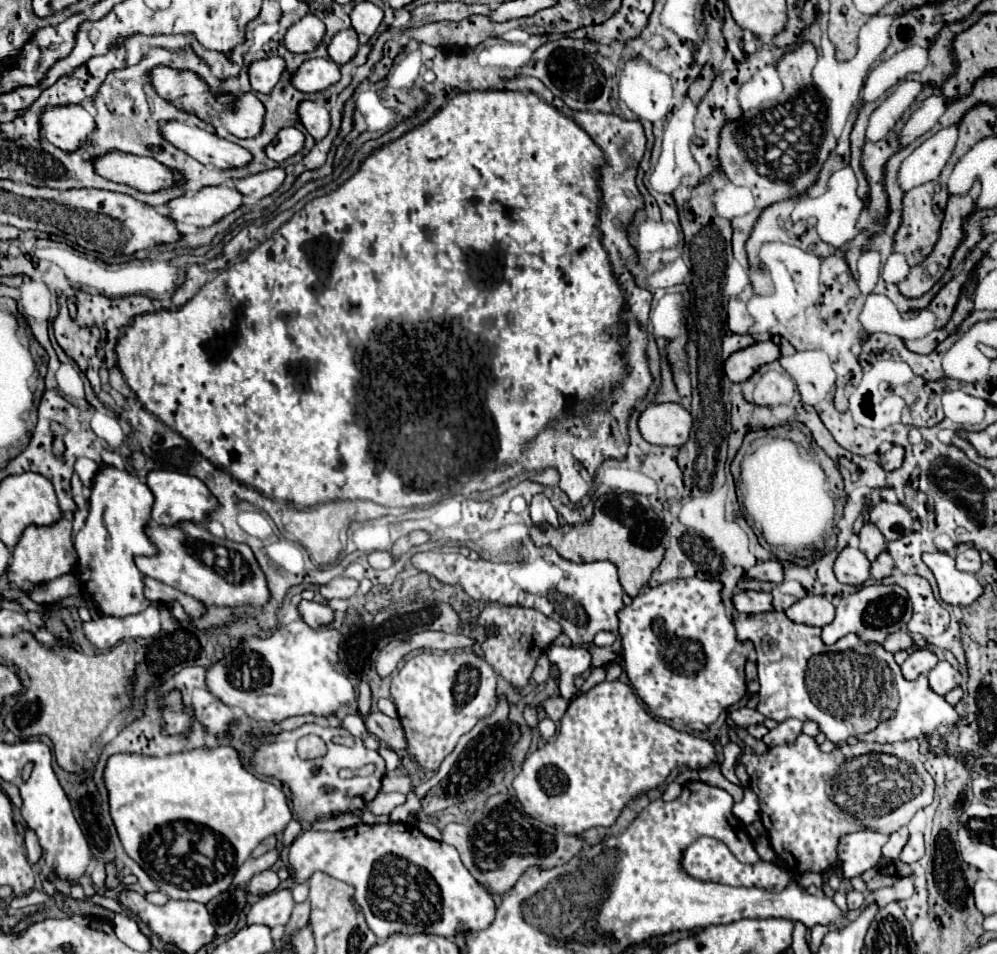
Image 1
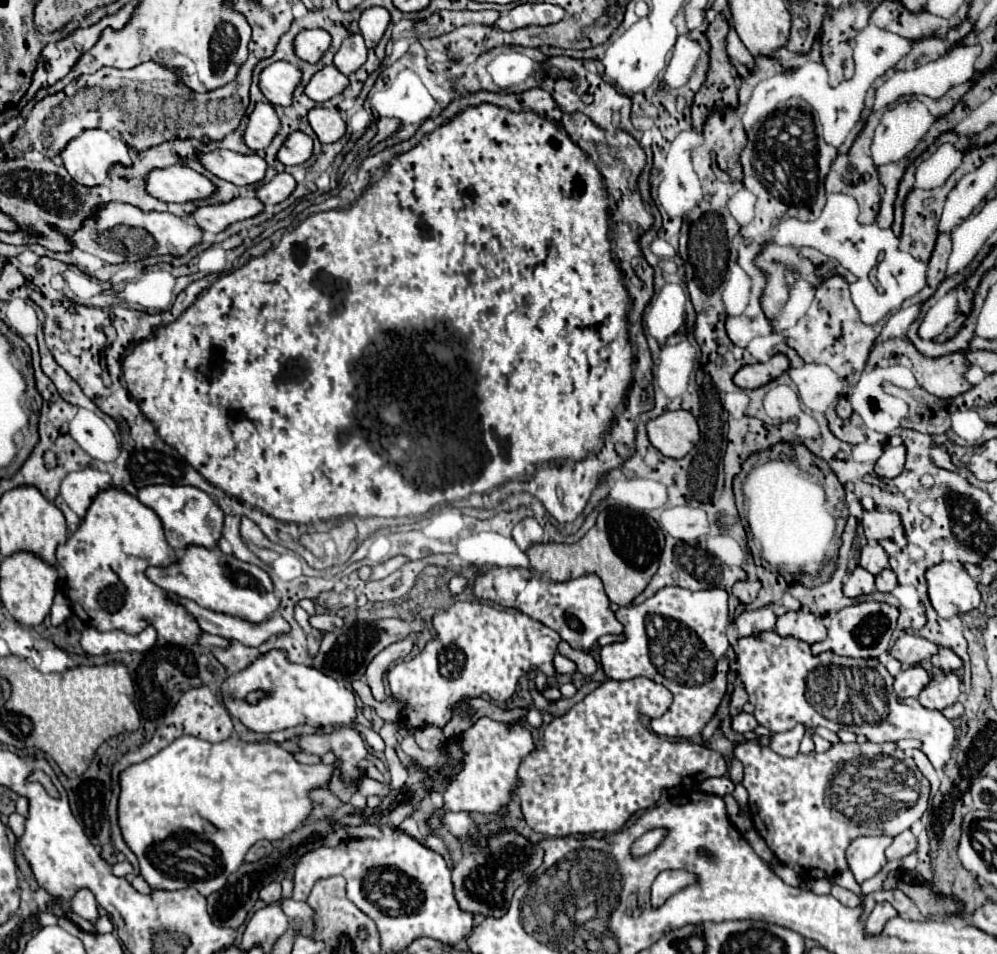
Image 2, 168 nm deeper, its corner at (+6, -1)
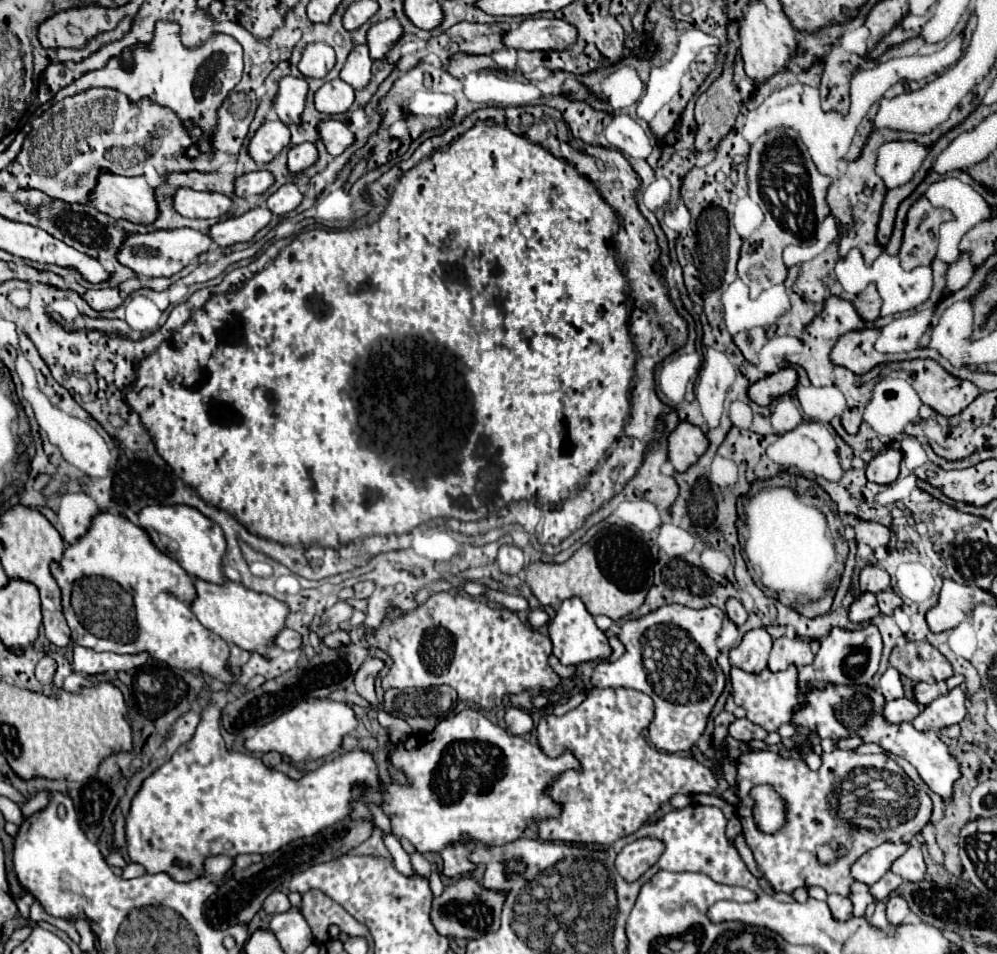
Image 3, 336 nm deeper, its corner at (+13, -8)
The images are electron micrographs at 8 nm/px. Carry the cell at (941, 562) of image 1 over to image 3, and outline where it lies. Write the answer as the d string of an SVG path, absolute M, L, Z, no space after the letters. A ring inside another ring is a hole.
M945 579L939 603L927 613L927 625L933 633L955 629L961 621L967 619L971 609L973 609L973 587Z

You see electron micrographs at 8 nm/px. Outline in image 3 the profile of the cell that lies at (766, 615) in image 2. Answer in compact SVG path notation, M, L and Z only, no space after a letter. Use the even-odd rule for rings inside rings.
M753 629L743 637L739 647L731 649L729 661L733 667L739 667L747 673L761 673L763 669L767 669L771 643L773 639L765 629Z

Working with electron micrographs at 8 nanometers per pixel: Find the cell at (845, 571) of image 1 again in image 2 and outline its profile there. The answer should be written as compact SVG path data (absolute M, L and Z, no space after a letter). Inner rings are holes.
M856 566L850 574L844 576L844 594L848 598L856 598L860 594L870 594L874 590L874 576L864 570L862 566Z

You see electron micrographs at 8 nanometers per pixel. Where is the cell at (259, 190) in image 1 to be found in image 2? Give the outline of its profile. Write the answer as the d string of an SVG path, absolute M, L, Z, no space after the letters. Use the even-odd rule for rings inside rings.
M278 172L270 182L262 184L256 190L256 198L264 204L278 204L284 198L288 198L292 194L292 190L296 188L296 180L292 178L292 174L288 172Z

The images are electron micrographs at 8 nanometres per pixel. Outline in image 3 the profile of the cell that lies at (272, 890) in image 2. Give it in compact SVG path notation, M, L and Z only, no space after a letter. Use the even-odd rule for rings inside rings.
M275 891L275 893L271 893L271 897L267 897L267 901L263 903L263 909L265 909L269 915L285 913L285 911L291 909L291 903L289 903L289 899L287 899L285 893Z

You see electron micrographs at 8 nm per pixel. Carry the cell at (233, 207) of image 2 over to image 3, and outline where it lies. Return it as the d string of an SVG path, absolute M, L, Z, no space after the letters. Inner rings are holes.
M255 207L241 217L233 217L233 219L215 223L209 229L209 237L221 247L229 247L229 245L235 245L235 243L247 243L263 227L267 227L271 223L271 217L273 217L273 213L269 209Z

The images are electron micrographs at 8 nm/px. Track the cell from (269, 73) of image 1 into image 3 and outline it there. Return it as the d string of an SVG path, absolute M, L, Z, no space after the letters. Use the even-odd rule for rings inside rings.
M283 77L279 81L275 111L285 125L301 123L307 91L309 91L309 85L307 85L307 79L303 79L303 77Z

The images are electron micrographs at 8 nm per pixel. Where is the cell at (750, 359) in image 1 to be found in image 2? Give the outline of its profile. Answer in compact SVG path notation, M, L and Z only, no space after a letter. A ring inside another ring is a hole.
M774 354L768 362L756 362L756 364L746 364L742 366L732 382L740 388L758 388L762 384L768 384L776 376L788 370L788 358L784 354Z

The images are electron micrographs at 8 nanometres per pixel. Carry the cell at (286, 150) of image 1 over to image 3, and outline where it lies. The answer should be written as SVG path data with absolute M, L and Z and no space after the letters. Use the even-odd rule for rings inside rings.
M301 143L289 151L287 167L291 173L301 173L301 171L309 169L311 165L315 165L317 159L319 159L319 151L317 151L315 143Z

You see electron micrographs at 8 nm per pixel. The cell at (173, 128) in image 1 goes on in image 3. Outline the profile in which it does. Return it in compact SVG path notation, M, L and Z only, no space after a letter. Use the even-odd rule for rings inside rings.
M265 169L253 171L253 173L247 173L247 175L243 175L243 177L239 177L239 179L235 181L235 185L237 185L235 195L239 195L239 197L261 195L261 193L265 193L273 183L275 183L273 173L269 173L269 171L265 171Z

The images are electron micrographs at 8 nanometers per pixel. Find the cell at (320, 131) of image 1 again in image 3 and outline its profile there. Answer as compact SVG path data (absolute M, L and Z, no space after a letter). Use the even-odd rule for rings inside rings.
M329 119L327 123L319 125L319 133L333 157L341 155L349 145L355 143L355 133L351 133L349 127L337 119Z

